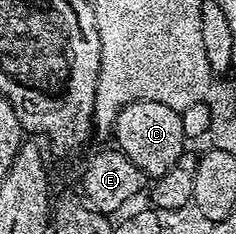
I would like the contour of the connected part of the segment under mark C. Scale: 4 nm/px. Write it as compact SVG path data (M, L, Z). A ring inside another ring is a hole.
M131 102L117 115L111 136L117 139L115 144L119 151L131 158L149 178L167 174L187 150L181 113L171 110L171 106L163 106L163 102Z

